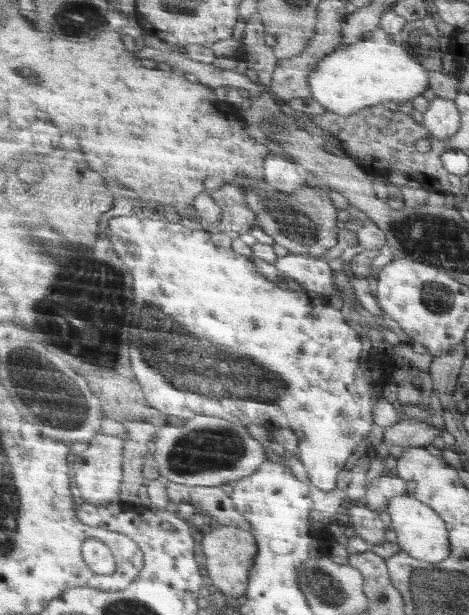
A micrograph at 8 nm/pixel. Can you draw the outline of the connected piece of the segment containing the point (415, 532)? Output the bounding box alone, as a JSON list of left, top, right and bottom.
[387,495,451,562]

